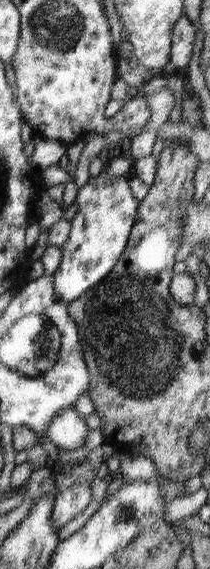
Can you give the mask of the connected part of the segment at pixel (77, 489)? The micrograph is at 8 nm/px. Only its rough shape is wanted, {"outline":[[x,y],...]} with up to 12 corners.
{"outline":[[73,484],[52,505],[57,532],[92,501],[91,488]]}

